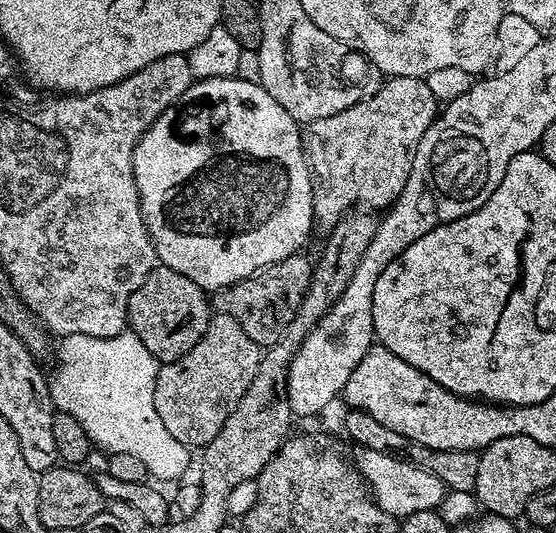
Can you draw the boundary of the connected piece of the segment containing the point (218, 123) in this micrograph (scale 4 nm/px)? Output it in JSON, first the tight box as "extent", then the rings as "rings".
{"extent":[133,76,315,293],"rings":[[[211,76],[210,79],[198,79],[184,91],[172,106],[163,113],[144,131],[141,139],[133,150],[133,176],[139,195],[139,205],[143,213],[143,221],[147,225],[147,233],[155,245],[160,266],[175,269],[175,273],[183,273],[183,277],[191,277],[195,285],[199,285],[205,292],[212,293],[246,279],[257,271],[270,267],[272,263],[283,261],[287,257],[298,254],[301,247],[309,239],[309,234],[315,231],[313,222],[313,176],[309,169],[309,162],[305,160],[305,150],[301,148],[301,131],[296,119],[293,119],[263,89],[258,83],[241,80],[230,76]]]}

